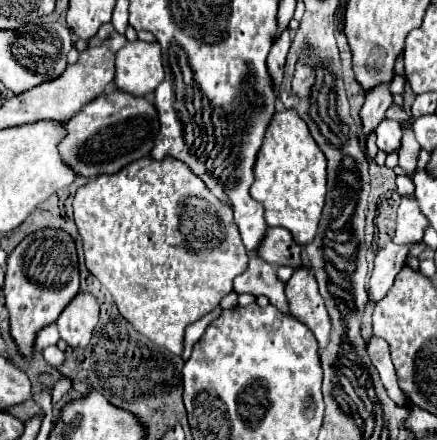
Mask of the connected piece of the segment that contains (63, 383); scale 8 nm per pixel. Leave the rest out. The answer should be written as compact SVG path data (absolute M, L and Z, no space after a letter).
M60 377L60 379L58 379L58 383L54 385L54 391L52 391L52 401L54 401L54 403L58 403L58 401L60 401L60 397L62 397L64 393L68 393L70 389L72 389L70 379L68 379L68 377Z

